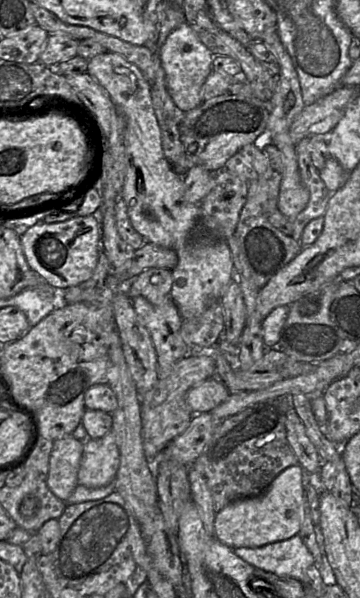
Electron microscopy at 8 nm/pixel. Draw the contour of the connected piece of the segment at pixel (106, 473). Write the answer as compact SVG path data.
M113 430L100 439L83 442L78 484L96 489L114 482L119 469L120 453Z

